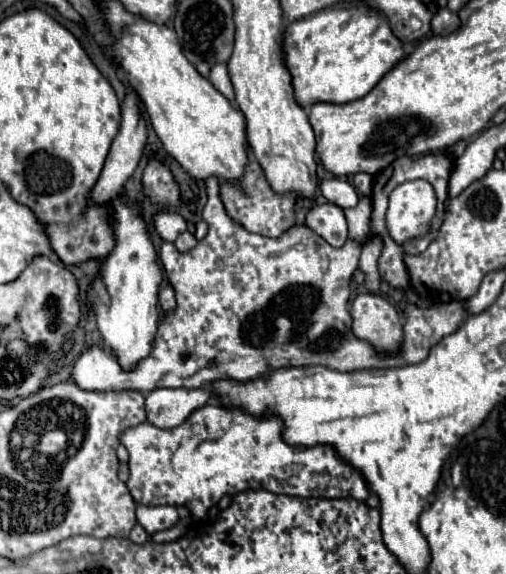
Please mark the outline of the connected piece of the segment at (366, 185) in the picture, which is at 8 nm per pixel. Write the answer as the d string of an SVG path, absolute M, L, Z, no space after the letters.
M365 172L353 175L353 182L356 189L365 196L371 195L373 177Z

